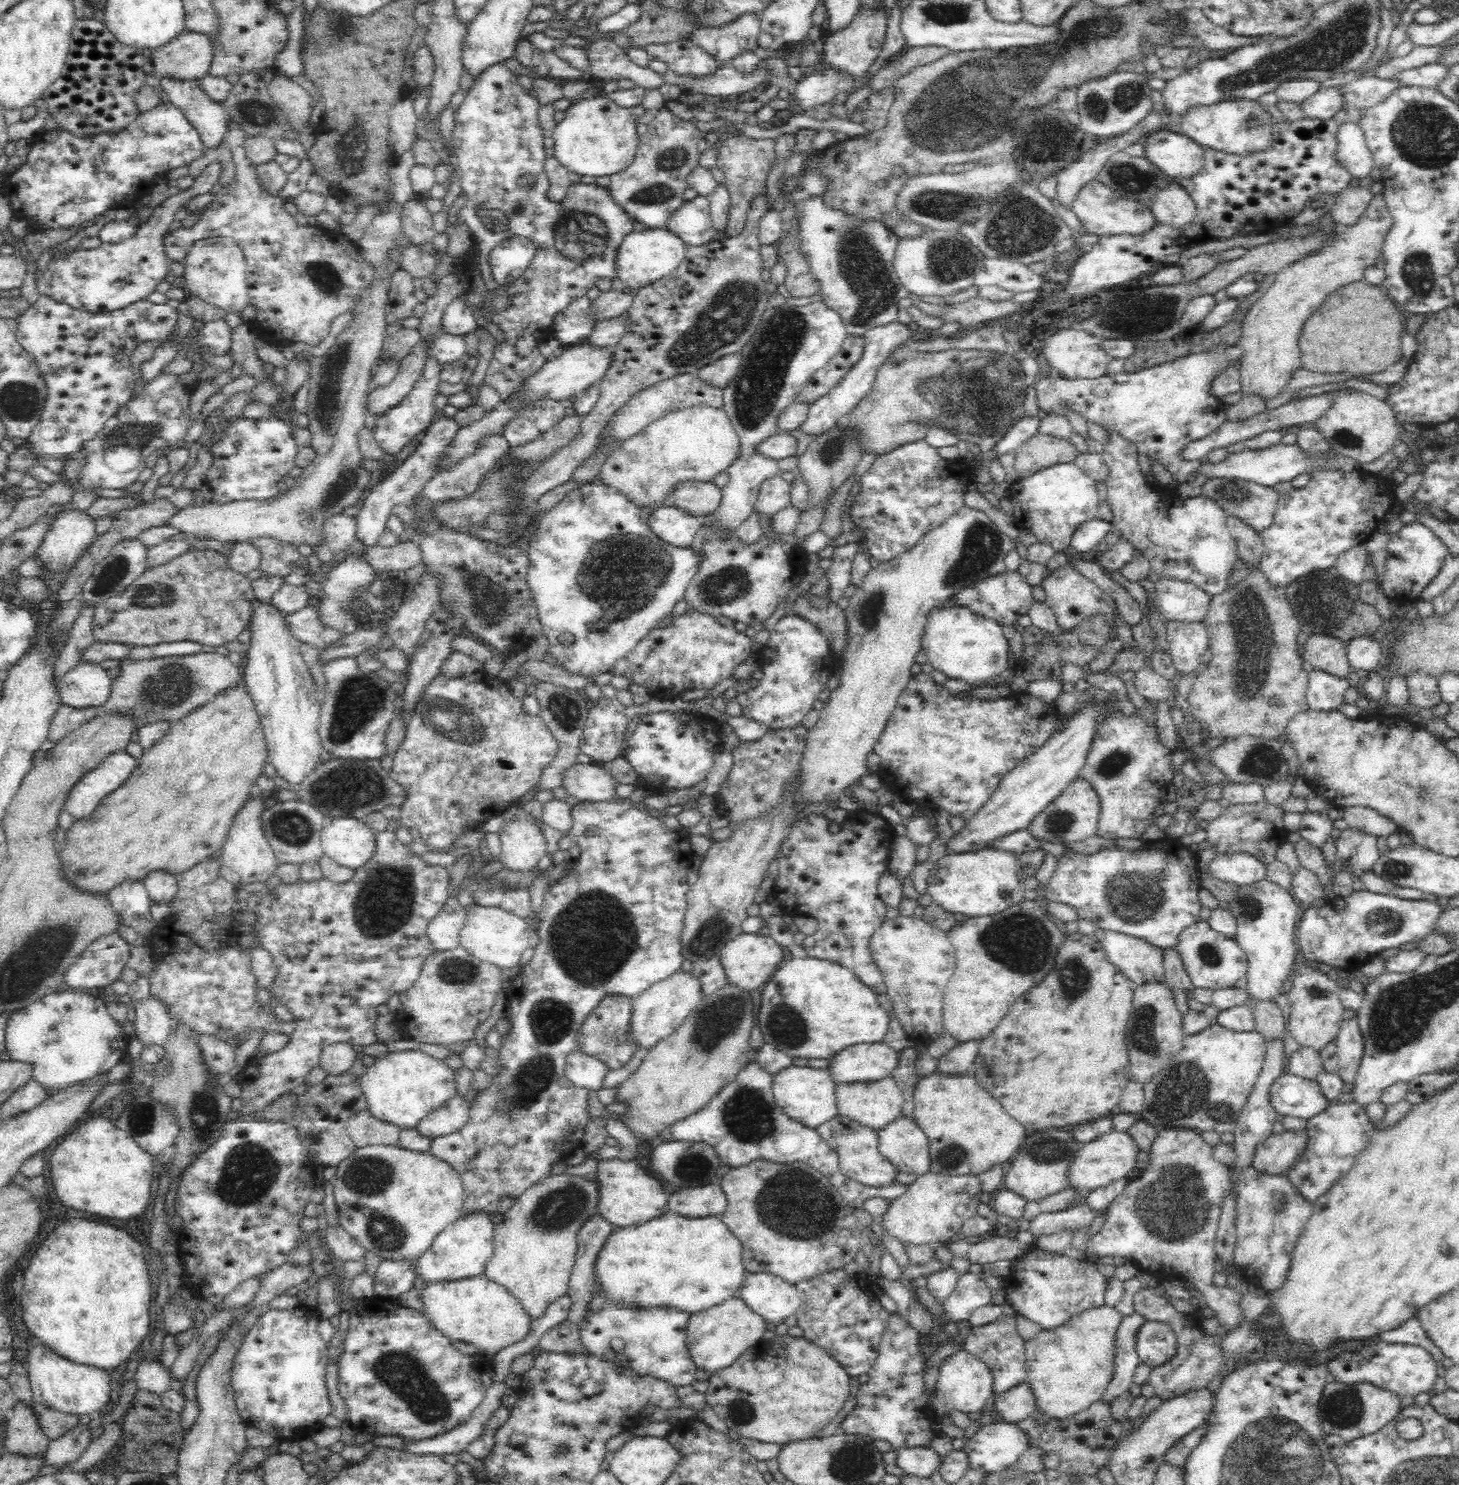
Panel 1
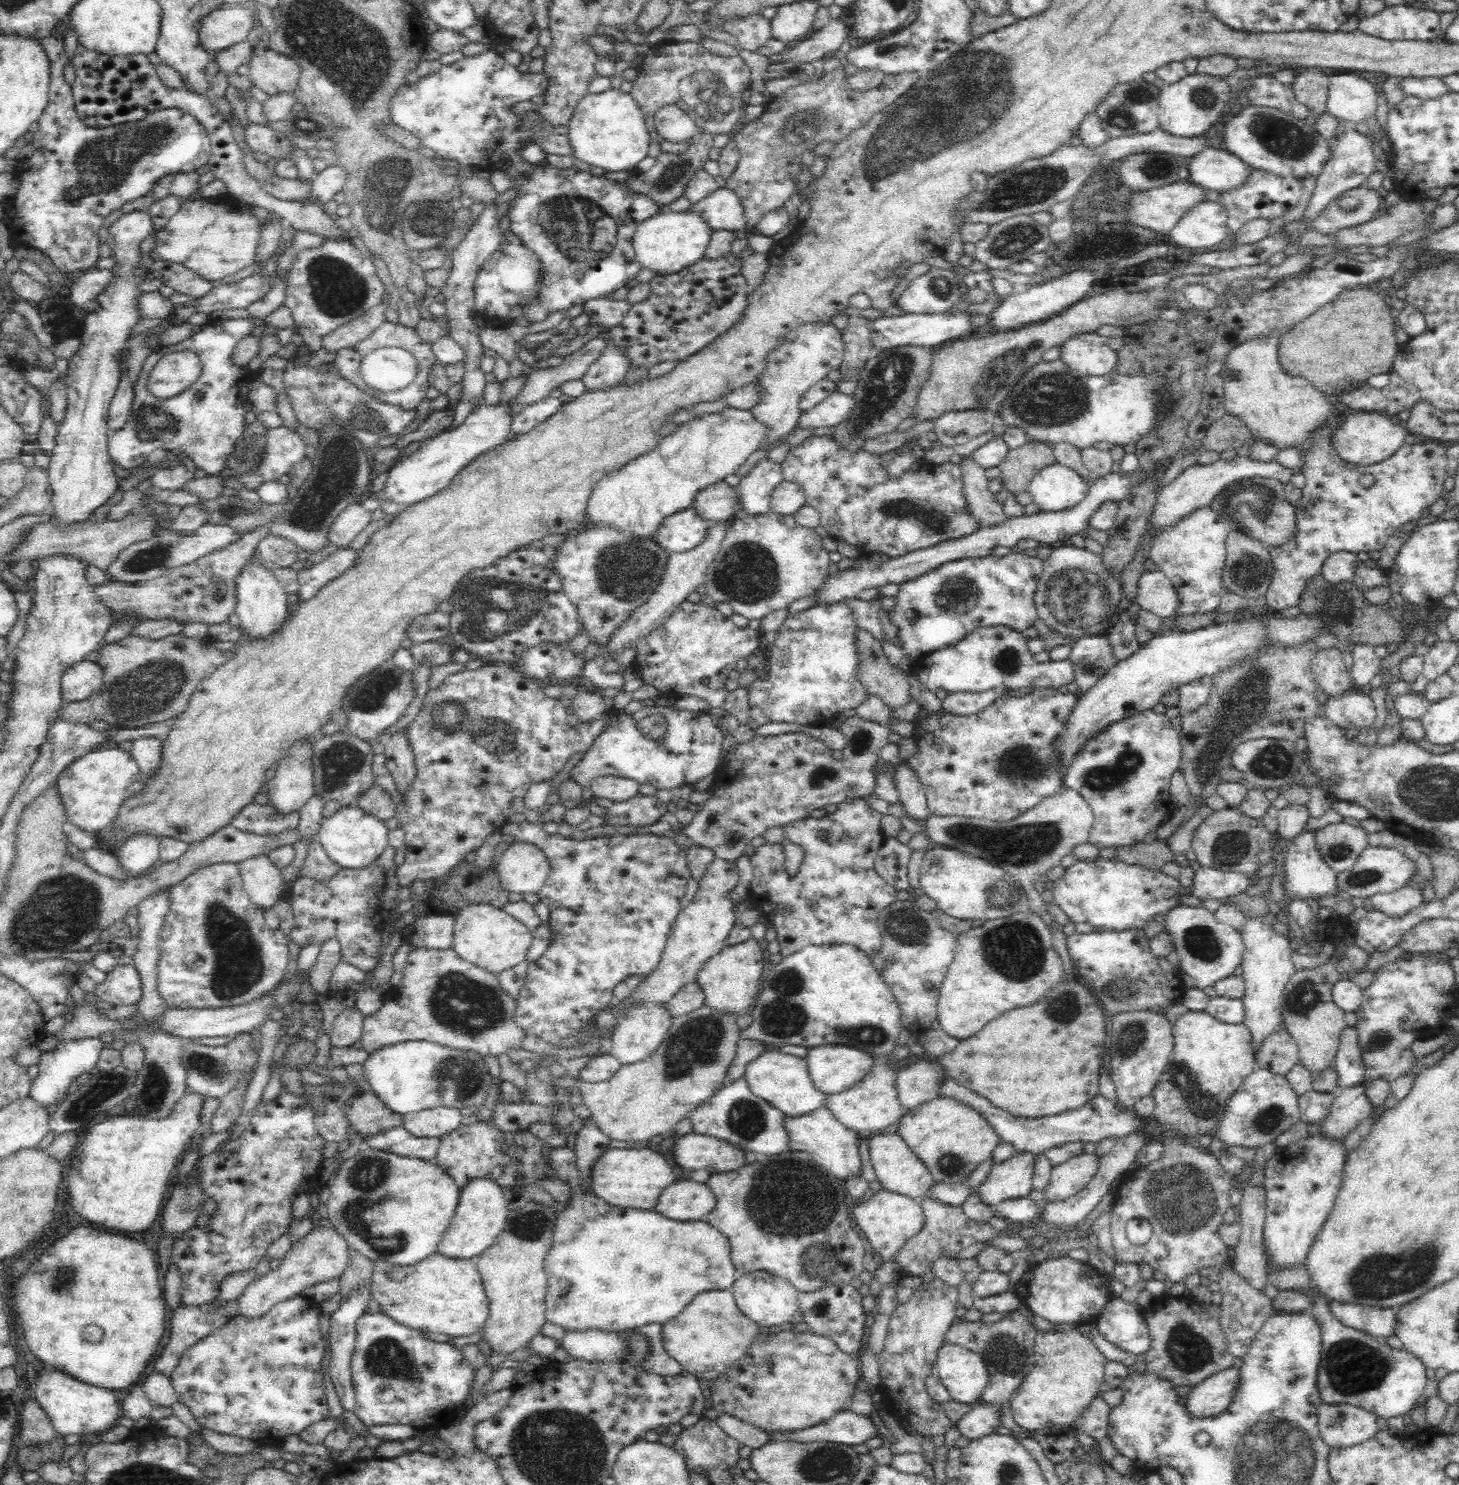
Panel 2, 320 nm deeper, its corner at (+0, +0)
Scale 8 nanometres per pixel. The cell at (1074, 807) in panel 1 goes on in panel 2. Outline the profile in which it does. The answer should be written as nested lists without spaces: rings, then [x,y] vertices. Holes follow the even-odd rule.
[[[1062,786],[1060,792],[1006,822],[930,815],[922,822],[922,832],[932,844],[956,848],[1004,869],[1021,884],[1027,898],[1032,900],[1028,908],[1036,914],[1044,914],[1045,903],[1033,883],[1040,874],[1060,865],[1062,858],[1072,854],[1078,845],[1089,842],[1093,820],[1094,813],[1084,797],[1077,790]]]

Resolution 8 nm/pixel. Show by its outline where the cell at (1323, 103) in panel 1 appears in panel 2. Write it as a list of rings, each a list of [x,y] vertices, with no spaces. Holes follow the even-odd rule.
[[[1353,73],[1329,76],[1327,112],[1352,125],[1374,118],[1378,108],[1376,84]]]

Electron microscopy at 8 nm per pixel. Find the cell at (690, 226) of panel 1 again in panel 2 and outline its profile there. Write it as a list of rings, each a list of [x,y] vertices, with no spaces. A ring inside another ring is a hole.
[[[728,188],[714,190],[708,197],[691,206],[690,210],[700,213],[712,231],[742,231],[748,226],[742,200]]]

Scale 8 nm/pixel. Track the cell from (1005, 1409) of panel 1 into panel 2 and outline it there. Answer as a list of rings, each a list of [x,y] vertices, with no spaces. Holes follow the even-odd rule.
[[[974,1405],[953,1425],[961,1436],[968,1440],[976,1440],[987,1434],[997,1432],[1000,1424],[998,1415],[1000,1405]]]

